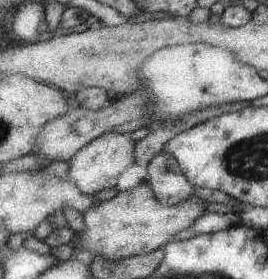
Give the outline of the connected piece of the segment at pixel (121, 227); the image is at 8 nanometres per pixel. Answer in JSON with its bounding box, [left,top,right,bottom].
[69,182,207,260]

